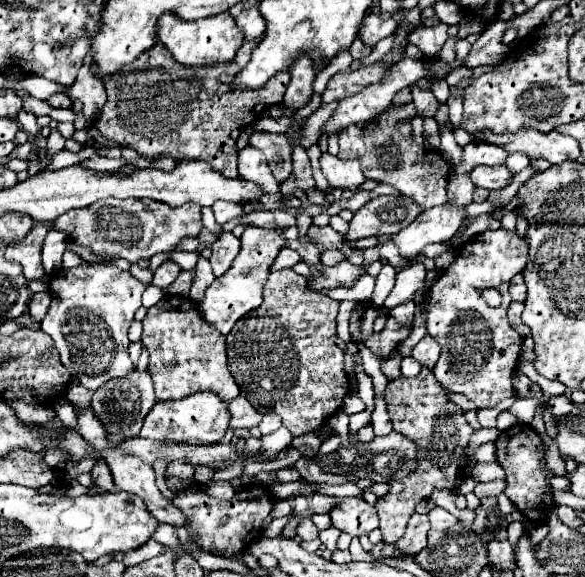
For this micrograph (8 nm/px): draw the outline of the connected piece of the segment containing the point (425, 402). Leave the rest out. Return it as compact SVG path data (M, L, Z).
M423 367L423 371L413 377L399 377L389 381L385 389L389 417L393 429L401 435L407 435L417 443L417 471L401 481L391 483L389 495L381 497L375 507L379 513L379 529L383 531L383 543L395 543L403 537L409 517L415 513L419 501L427 499L433 489L447 487L457 489L463 481L459 469L459 457L465 453L469 437L473 433L471 425L465 419L465 413L447 397L449 391L435 379L433 371Z

